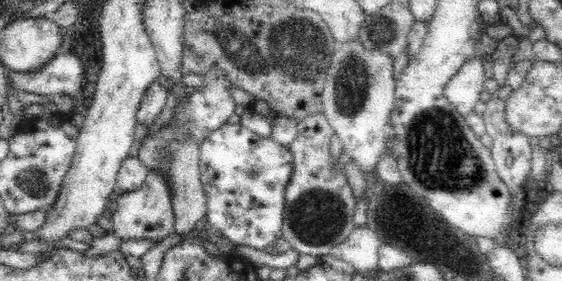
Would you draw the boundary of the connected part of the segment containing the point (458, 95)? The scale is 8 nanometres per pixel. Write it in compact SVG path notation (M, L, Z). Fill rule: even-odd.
M481 57L467 59L443 88L445 99L464 117L474 112L475 104L484 90L485 72Z

